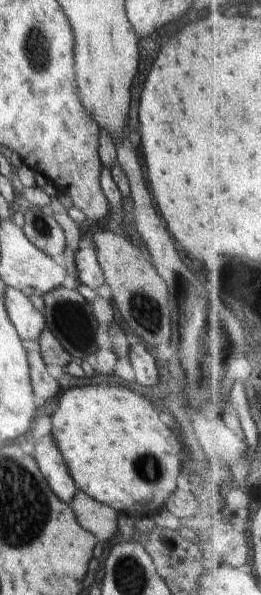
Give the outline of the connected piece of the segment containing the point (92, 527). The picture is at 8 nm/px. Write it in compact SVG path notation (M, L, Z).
M78 489L69 507L78 525L89 531L100 543L108 542L117 533L120 513L88 497L83 491Z

